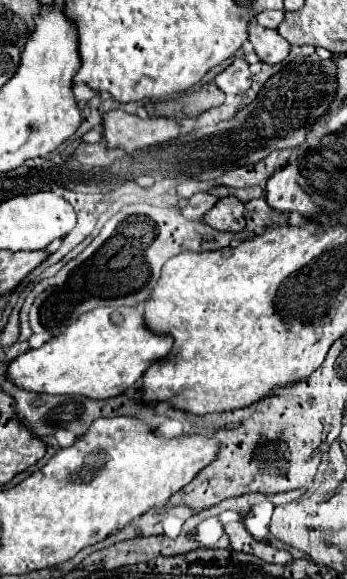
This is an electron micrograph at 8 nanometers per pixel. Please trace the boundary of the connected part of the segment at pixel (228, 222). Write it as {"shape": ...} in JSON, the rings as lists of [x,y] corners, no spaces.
{"shape":[[[223,197],[217,201],[217,205],[213,209],[209,209],[203,215],[203,221],[217,231],[239,233],[245,229],[243,211],[245,211],[245,207],[237,197]]]}

